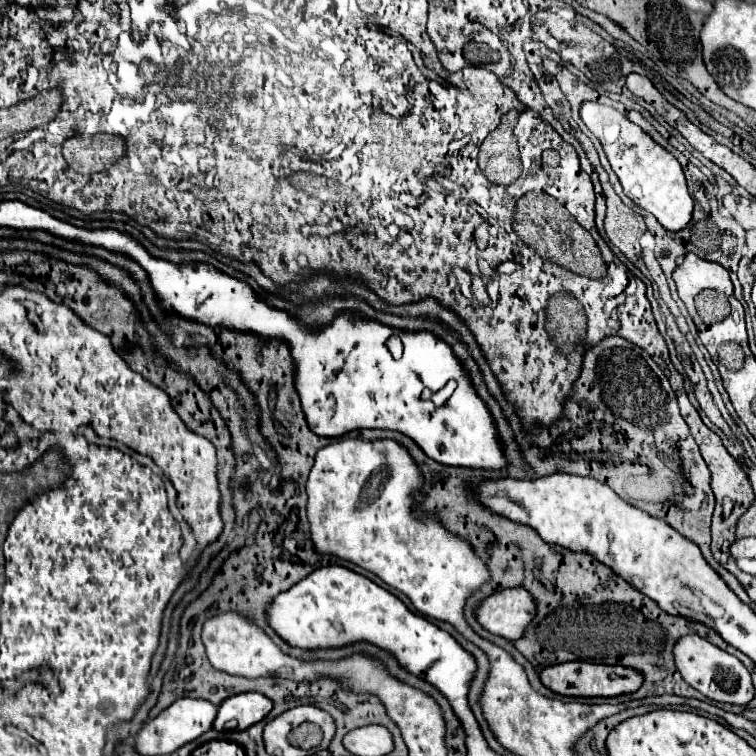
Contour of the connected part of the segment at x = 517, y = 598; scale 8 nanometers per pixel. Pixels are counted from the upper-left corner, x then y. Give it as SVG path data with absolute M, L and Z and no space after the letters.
M525 588L497 592L485 598L477 610L477 620L485 630L511 642L525 634L535 616L537 604Z

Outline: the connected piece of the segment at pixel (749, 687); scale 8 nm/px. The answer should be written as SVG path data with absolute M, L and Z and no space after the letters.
M689 634L681 638L681 642L677 642L677 646L673 648L673 654L675 654L675 666L681 672L683 680L695 690L699 690L703 696L707 696L709 700L747 706L755 698L755 688L749 670L735 656L719 650L705 638L697 634Z

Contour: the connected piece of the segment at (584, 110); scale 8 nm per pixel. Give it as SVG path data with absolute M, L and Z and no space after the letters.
M585 102L581 106L581 120L601 142L609 164L623 186L625 196L629 196L643 210L651 212L667 230L683 230L691 222L695 202L687 192L685 176L677 158L611 106Z

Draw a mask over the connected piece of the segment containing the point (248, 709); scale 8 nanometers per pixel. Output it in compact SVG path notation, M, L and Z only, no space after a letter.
M245 692L233 698L227 698L217 712L217 722L213 724L215 730L223 730L229 720L237 720L237 730L247 730L249 726L261 722L273 710L273 700L265 694Z

